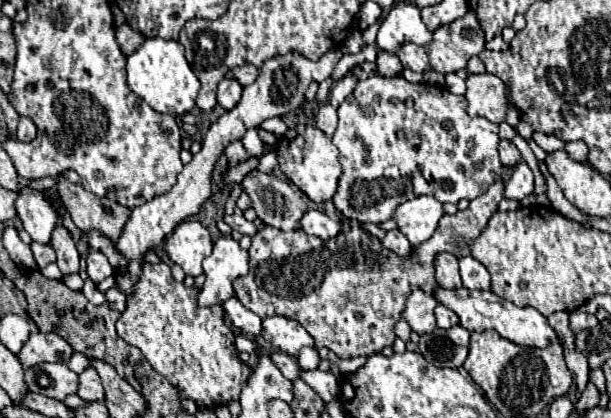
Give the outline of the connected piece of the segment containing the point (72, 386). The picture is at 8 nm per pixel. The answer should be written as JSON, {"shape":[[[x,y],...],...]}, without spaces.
{"shape":[[[41,363],[25,371],[25,383],[33,393],[63,401],[67,395],[77,393],[79,375],[65,363]]]}

